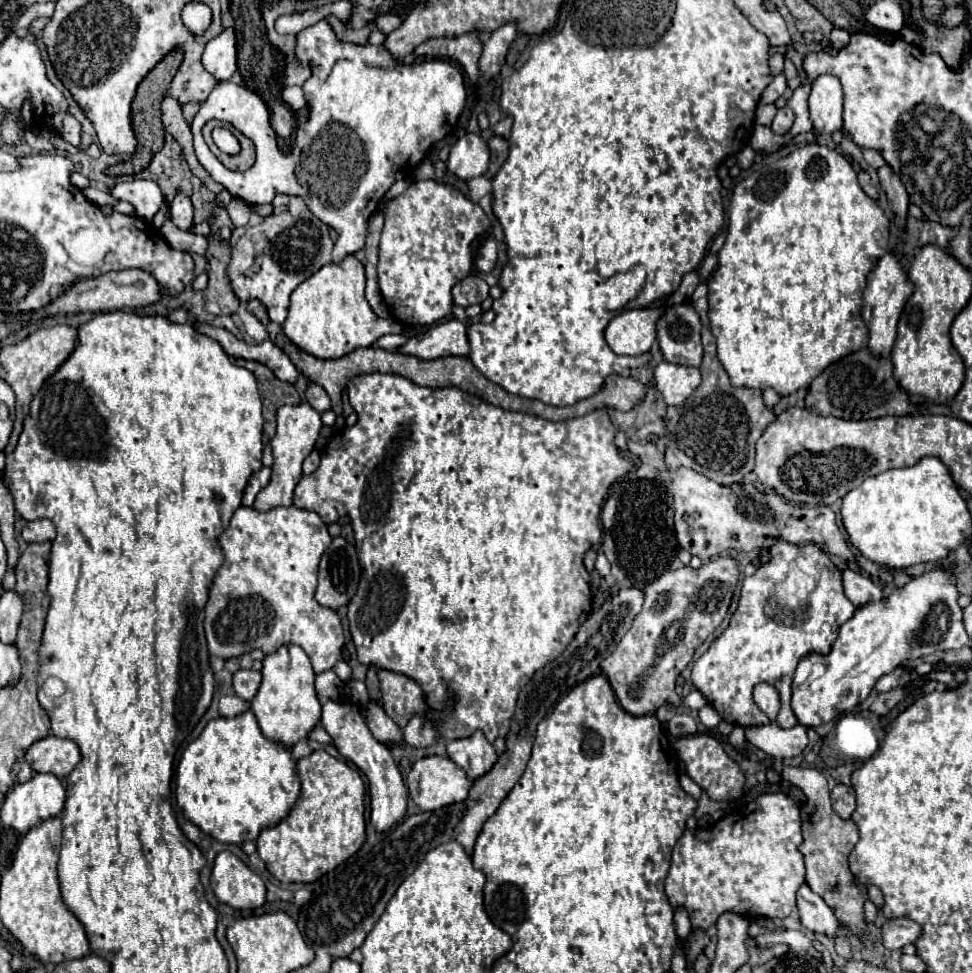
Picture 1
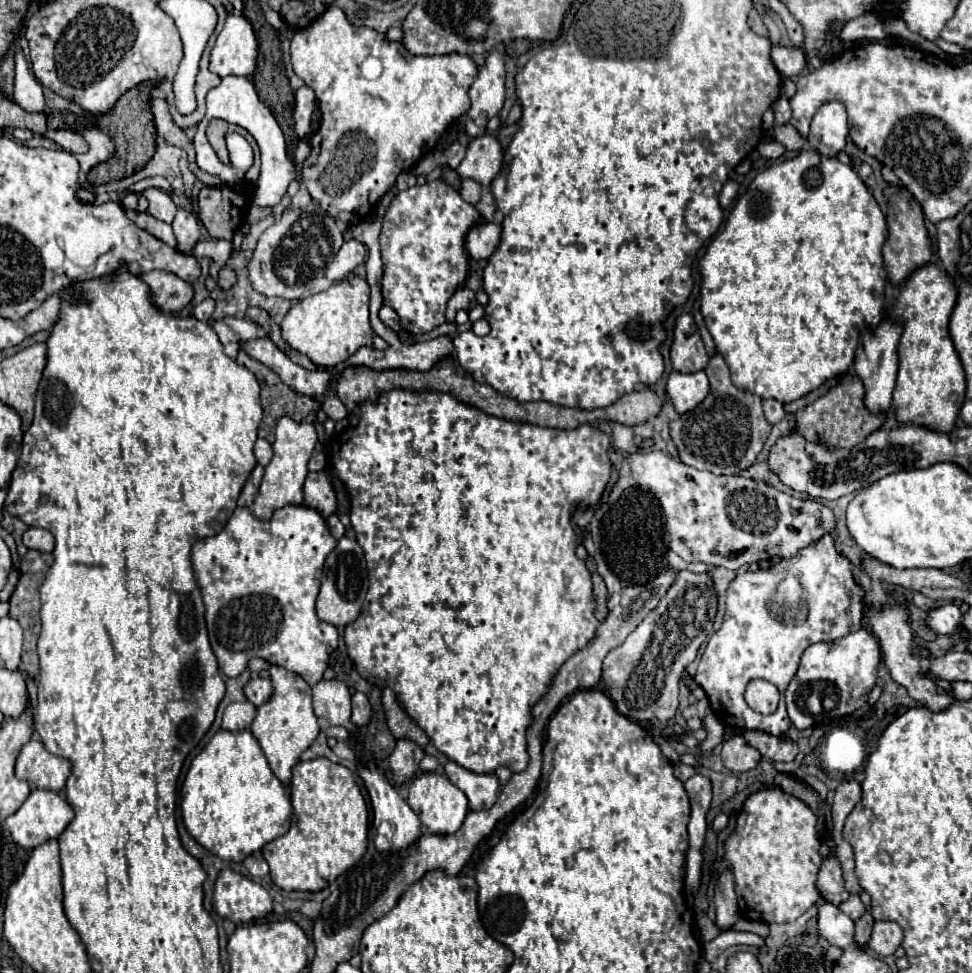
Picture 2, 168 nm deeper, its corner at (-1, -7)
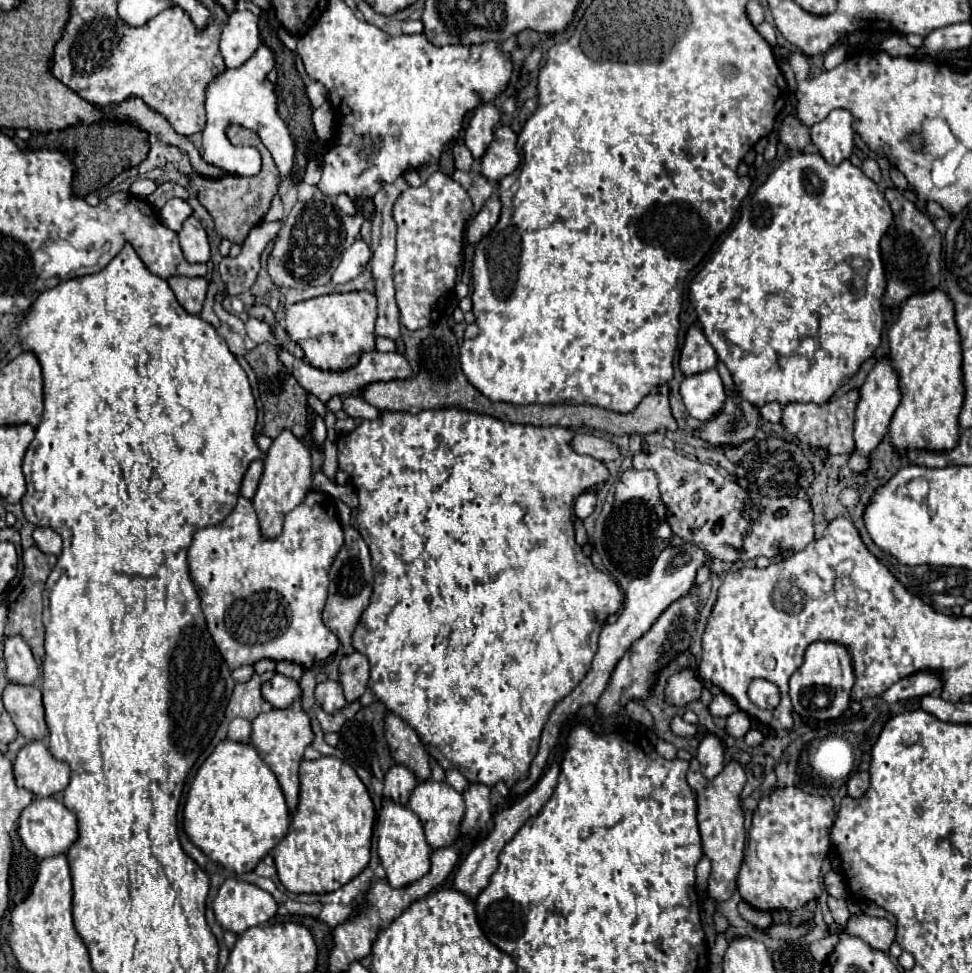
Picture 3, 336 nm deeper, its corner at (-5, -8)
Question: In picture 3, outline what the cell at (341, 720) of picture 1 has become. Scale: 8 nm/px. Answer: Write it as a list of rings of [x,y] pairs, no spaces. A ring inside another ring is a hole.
[[[385,802],[383,810],[380,811],[376,821],[376,832],[378,836],[378,855],[387,872],[387,882],[393,888],[403,888],[405,884],[413,884],[413,880],[419,880],[429,872],[431,868],[431,848],[423,834],[423,824],[415,812],[411,812],[405,806]]]

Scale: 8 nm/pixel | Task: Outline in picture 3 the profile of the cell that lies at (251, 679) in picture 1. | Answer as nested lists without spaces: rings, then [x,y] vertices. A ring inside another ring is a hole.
[[[275,674],[263,684],[263,698],[275,708],[291,708],[301,698],[301,686],[297,680]]]

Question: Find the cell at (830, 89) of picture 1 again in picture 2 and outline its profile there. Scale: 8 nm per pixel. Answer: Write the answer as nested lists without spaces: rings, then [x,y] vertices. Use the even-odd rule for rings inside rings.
[[[827,101],[817,109],[807,141],[823,157],[843,151],[847,143],[847,113],[841,101]]]

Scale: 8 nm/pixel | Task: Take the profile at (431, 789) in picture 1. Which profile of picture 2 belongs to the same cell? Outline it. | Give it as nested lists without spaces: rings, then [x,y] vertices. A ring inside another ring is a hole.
[[[421,773],[411,779],[407,791],[407,803],[431,833],[455,833],[469,811],[467,795],[457,785],[453,785],[447,775]]]

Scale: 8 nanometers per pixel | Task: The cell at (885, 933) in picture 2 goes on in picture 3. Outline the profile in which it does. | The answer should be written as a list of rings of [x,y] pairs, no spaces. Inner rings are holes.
[[[863,912],[857,916],[849,916],[847,924],[841,930],[845,934],[861,938],[871,948],[881,950],[881,952],[889,952],[889,946],[895,940],[895,928],[889,924],[889,920],[873,918],[873,916],[867,916]]]

